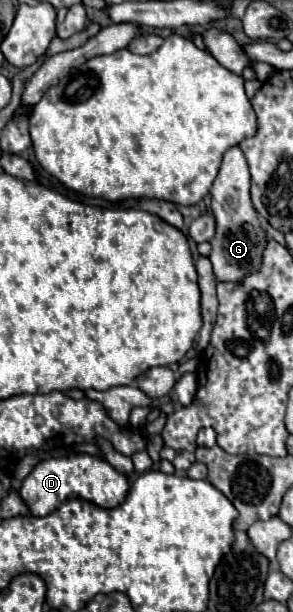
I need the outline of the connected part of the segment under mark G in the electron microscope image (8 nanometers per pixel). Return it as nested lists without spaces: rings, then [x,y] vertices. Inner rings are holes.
[[[231,146],[223,156],[219,174],[211,186],[211,208],[217,222],[217,234],[211,240],[213,252],[209,260],[213,264],[217,280],[239,280],[241,276],[245,276],[245,272],[253,272],[253,268],[257,268],[257,264],[261,262],[261,252],[265,248],[265,230],[261,228],[257,212],[253,212],[253,204],[249,200],[249,184],[251,176],[245,156],[239,146]]]

